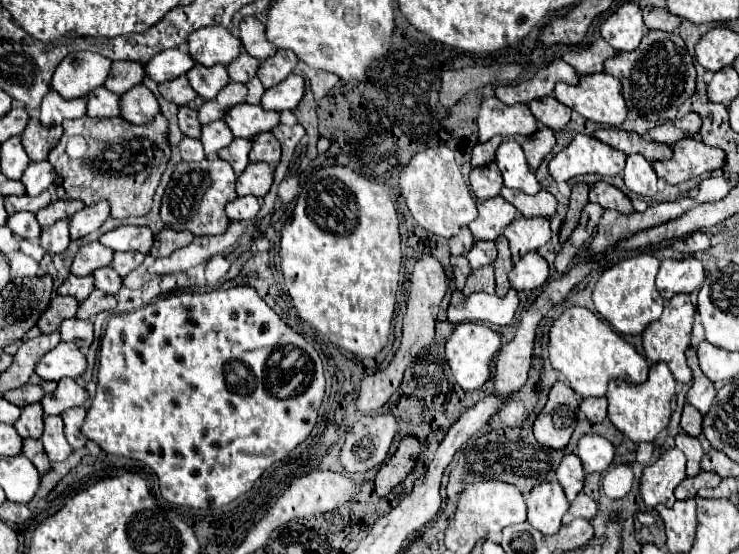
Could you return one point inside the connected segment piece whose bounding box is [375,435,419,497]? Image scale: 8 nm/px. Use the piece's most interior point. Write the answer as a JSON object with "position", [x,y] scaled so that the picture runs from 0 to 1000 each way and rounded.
{"position":[529,854]}

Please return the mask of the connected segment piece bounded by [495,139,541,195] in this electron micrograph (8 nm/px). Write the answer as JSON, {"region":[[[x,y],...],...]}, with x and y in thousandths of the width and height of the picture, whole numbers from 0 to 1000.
{"region":[[[697,251],[678,255],[678,262],[673,265],[673,276],[670,276],[670,291],[681,312],[683,338],[702,341],[716,352],[724,352],[732,345],[732,334],[727,330],[719,301],[710,294],[708,269]]]}

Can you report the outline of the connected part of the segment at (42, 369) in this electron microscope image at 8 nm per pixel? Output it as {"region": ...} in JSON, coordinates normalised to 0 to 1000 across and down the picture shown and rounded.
{"region":[[[80,619],[72,634],[61,637],[50,655],[47,673],[64,688],[80,688],[83,681],[104,684],[118,666],[115,641],[101,619]]]}

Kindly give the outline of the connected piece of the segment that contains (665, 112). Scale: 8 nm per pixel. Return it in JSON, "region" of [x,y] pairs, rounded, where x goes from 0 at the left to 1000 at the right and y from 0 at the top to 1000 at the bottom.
{"region":[[[876,56],[862,92],[838,92],[835,103],[821,106],[819,132],[840,146],[848,193],[859,197],[870,215],[889,226],[911,218],[919,190],[940,168],[938,103],[930,96],[930,85],[916,60]]]}

